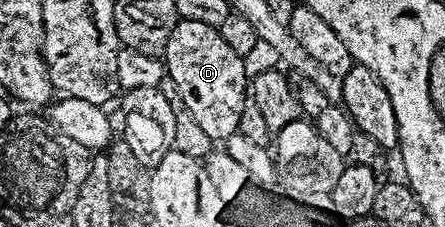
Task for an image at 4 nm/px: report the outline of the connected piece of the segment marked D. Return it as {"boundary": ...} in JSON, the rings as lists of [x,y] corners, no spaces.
{"boundary":[[[181,19],[173,27],[173,35],[169,35],[166,76],[177,83],[185,107],[193,111],[193,119],[201,123],[205,135],[212,139],[226,139],[239,132],[243,100],[249,93],[249,73],[243,70],[243,65],[244,58],[236,55],[214,25]]]}

